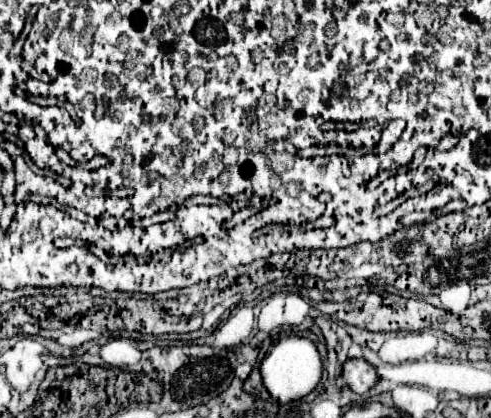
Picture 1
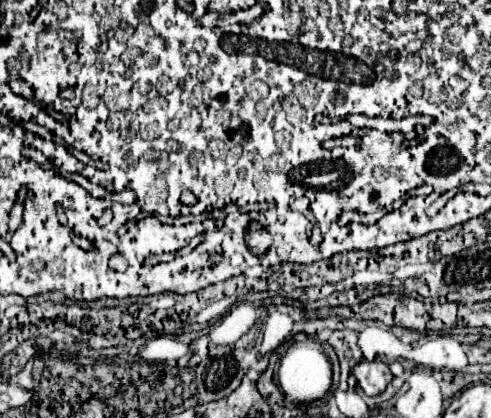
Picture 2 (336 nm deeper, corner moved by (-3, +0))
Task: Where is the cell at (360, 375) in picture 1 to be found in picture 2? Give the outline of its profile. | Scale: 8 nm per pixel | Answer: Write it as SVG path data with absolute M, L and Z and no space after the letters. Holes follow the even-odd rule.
M378 359L376 361L360 361L352 369L352 373L356 375L358 385L364 389L364 393L370 397L384 393L388 383L392 381L392 373L390 373L388 365Z

